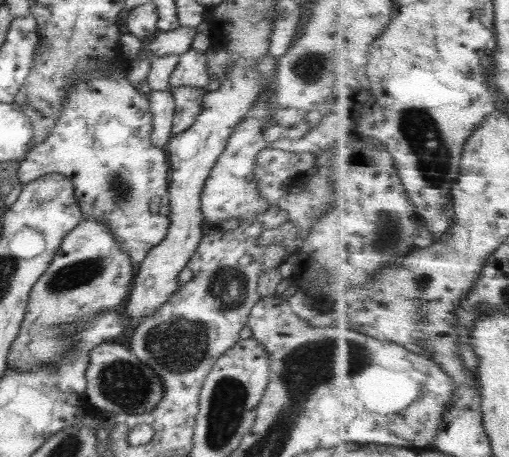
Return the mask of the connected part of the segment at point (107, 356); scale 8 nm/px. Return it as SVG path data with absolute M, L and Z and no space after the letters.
M114 342L98 344L89 352L89 365L85 372L88 381L84 403L100 411L115 412L119 417L141 415L151 411L163 397L160 377L132 351Z

